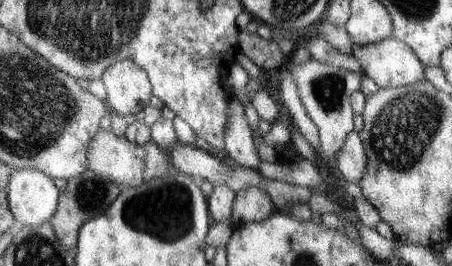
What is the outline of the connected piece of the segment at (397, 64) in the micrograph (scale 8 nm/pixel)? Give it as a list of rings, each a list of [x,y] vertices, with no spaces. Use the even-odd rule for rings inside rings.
[[[394,37],[370,45],[353,43],[351,54],[379,89],[404,87],[425,79],[423,63],[408,45]]]

